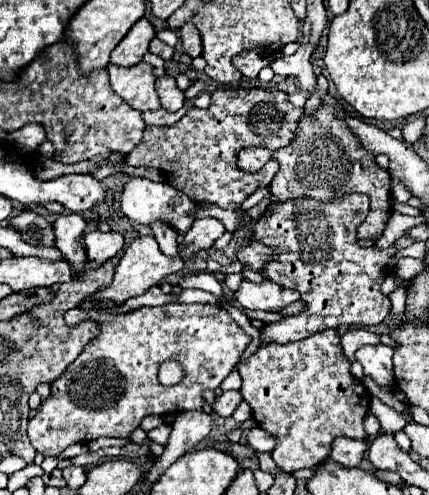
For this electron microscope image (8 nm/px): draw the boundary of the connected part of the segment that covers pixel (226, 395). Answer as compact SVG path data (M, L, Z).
M227 390L227 392L221 392L221 394L215 398L215 402L213 402L211 408L213 408L215 414L227 418L227 416L233 414L233 410L239 406L241 400L243 400L243 398L241 398L241 392L239 392L239 390Z

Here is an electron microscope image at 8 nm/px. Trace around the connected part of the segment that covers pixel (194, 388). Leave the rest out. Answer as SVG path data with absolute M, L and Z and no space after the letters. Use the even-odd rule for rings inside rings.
M213 304L143 306L125 314L105 314L75 306L65 312L68 326L85 320L97 320L101 334L83 348L63 378L51 384L51 398L41 402L39 414L27 426L33 448L45 456L57 456L71 444L99 436L129 438L143 416L149 414L163 416L203 408L205 390L215 392L219 388L251 342L251 336L241 330L229 312ZM167 360L183 366L183 382L163 386L157 380L157 370Z

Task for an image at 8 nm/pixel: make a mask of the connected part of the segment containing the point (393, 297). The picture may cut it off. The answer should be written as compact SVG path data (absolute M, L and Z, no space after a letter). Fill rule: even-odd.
M397 286L389 294L389 300L391 300L391 316L403 314L403 310L405 310L405 286Z

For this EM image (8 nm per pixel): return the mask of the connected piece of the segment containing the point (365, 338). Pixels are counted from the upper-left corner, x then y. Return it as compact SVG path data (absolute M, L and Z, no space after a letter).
M351 328L347 330L343 336L341 336L341 346L343 346L343 352L345 356L353 362L355 360L355 350L359 350L361 346L365 344L379 344L379 338L365 330L365 328Z

